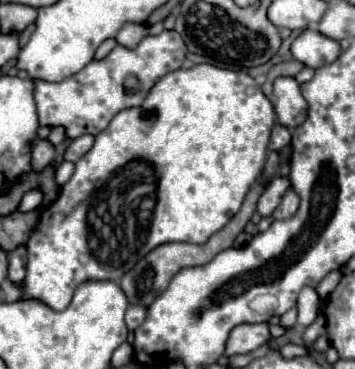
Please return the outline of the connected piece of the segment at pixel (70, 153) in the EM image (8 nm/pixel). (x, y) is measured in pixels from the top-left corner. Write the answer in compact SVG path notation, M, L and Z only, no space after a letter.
M85 134L85 136L81 136L81 138L75 138L75 140L67 146L67 150L65 150L65 160L77 162L91 146L93 146L93 136L91 136L91 134Z

